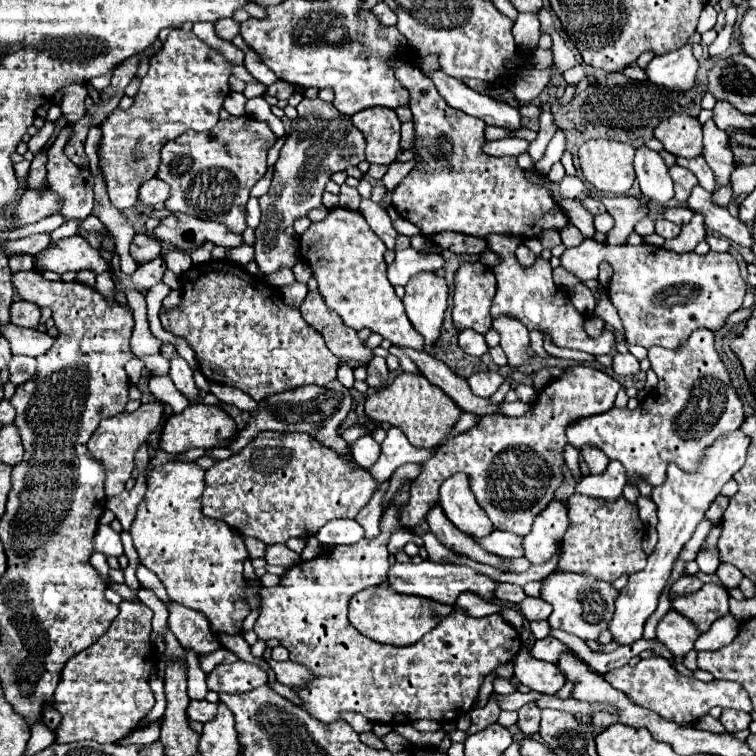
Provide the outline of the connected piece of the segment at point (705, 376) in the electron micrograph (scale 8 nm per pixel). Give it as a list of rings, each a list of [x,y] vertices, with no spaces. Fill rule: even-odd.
[[[694,330],[678,350],[662,346],[648,348],[648,360],[660,382],[636,410],[612,408],[602,416],[596,414],[578,420],[566,430],[568,442],[576,450],[594,446],[602,450],[608,460],[618,460],[626,468],[628,486],[634,488],[638,488],[640,480],[652,488],[664,484],[666,468],[672,462],[684,472],[694,472],[698,460],[702,460],[702,452],[706,452],[718,436],[734,432],[744,420],[742,402],[714,350],[714,334],[710,330]]]

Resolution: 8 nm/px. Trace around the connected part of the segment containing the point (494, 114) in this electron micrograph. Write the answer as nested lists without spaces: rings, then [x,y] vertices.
[[[440,70],[426,72],[426,76],[436,84],[440,96],[452,108],[458,108],[470,116],[482,118],[490,126],[502,126],[502,128],[512,128],[512,130],[522,128],[522,118],[516,108],[512,108],[504,102],[496,102],[490,96],[478,94],[472,88],[468,88],[466,84],[458,82],[456,78],[452,78]]]

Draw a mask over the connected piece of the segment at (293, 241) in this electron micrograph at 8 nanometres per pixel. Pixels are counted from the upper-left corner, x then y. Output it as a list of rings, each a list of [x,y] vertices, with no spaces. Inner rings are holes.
[[[304,98],[298,104],[298,118],[292,120],[292,130],[280,158],[276,162],[276,174],[270,190],[260,198],[262,220],[256,228],[254,242],[254,262],[258,270],[268,276],[282,268],[294,268],[300,260],[298,256],[298,236],[292,228],[292,222],[300,216],[306,216],[308,210],[322,206],[324,186],[330,176],[348,166],[356,166],[364,160],[366,140],[358,128],[350,122],[350,116],[338,112],[334,104],[322,102],[320,98]]]

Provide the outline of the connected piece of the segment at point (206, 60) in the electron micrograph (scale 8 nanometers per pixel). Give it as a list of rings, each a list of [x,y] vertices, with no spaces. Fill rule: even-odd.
[[[182,28],[170,30],[162,50],[150,58],[150,70],[142,78],[132,108],[116,108],[102,122],[104,136],[98,156],[114,208],[124,210],[136,204],[138,186],[156,176],[160,148],[168,140],[184,134],[186,130],[206,132],[214,128],[222,100],[230,94],[228,78],[230,62],[224,56],[206,46],[192,32],[184,32]]]

